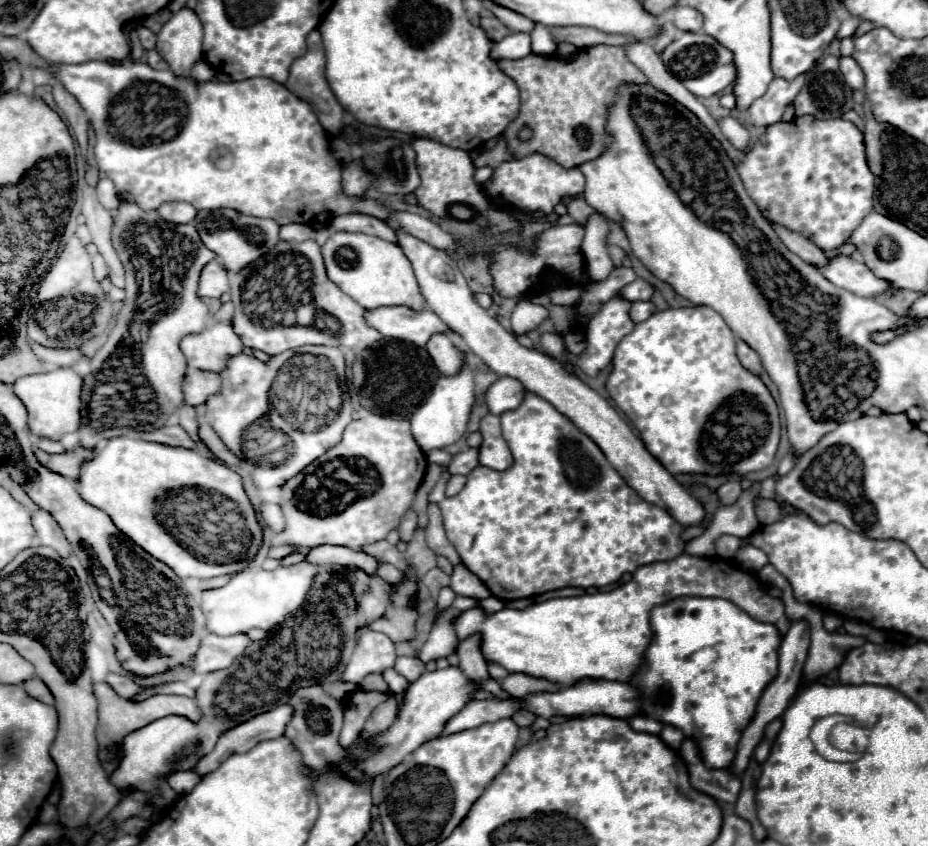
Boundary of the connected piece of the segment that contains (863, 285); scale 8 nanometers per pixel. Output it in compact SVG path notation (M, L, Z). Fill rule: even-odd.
M836 255L826 261L826 265L816 265L816 269L834 285L854 291L862 297L876 297L880 293L894 293L894 289L882 281L876 279L876 275L864 265L858 263L846 255Z

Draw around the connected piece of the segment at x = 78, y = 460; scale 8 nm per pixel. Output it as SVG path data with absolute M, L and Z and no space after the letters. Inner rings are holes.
M78 447L72 453L64 453L64 455L48 455L44 451L40 451L40 465L44 465L46 469L52 469L52 473L60 473L68 479L78 479L80 477L80 465L84 461L90 461L94 457L94 451Z

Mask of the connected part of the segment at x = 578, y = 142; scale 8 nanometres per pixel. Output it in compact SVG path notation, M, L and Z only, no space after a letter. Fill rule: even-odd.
M594 45L580 49L570 57L552 57L530 53L522 59L498 61L500 69L512 77L520 89L520 113L504 131L508 151L514 159L530 157L534 153L546 155L564 169L592 161L608 149L612 137L606 133L606 119L612 101L616 101L616 89L626 83L646 85L648 79L636 65L632 65L622 47ZM522 125L534 131L532 141L518 141L516 133Z

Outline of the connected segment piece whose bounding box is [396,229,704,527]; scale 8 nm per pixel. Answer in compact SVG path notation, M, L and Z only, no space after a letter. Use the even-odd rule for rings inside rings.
M396 229L396 243L412 263L416 281L420 285L420 293L424 295L428 307L458 335L462 335L466 347L474 351L492 371L498 375L510 375L514 379L520 379L524 387L536 395L542 395L548 403L552 403L560 413L564 413L582 433L592 437L596 445L602 449L602 453L608 457L612 467L626 479L640 497L644 497L652 505L660 505L662 509L668 509L676 521L682 525L698 525L704 519L702 505L646 451L644 443L632 433L632 429L626 425L626 421L610 407L610 403L600 397L592 387L588 387L582 379L568 373L560 363L556 363L552 357L544 357L544 353L536 349L522 347L516 337L506 331L496 319L492 319L486 309L482 309L474 297L472 291L460 273L456 261L428 243L412 237L410 233L404 233L402 229Z

